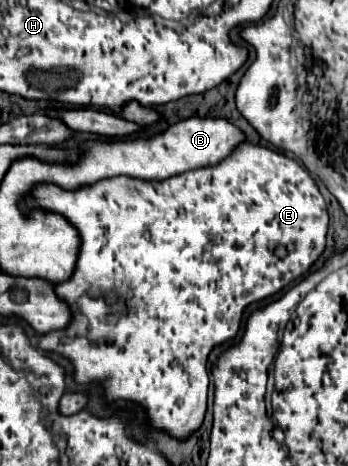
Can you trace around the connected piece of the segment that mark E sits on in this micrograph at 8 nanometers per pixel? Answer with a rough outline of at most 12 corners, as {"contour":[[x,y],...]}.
{"contour":[[241,144],[35,188],[69,294],[139,304],[131,396],[187,438],[249,304],[325,250],[309,172]]}

